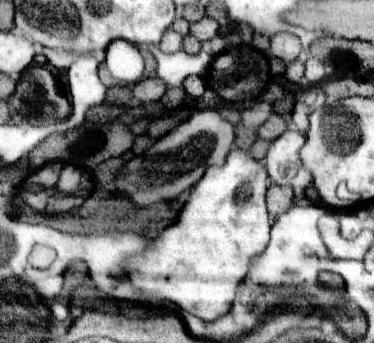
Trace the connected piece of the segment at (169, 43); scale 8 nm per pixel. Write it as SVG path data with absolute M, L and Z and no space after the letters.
M169 29L169 31L163 35L163 39L161 39L161 43L159 43L159 49L161 49L163 53L175 53L175 51L181 49L181 41L183 41L183 37L177 35L173 29Z

